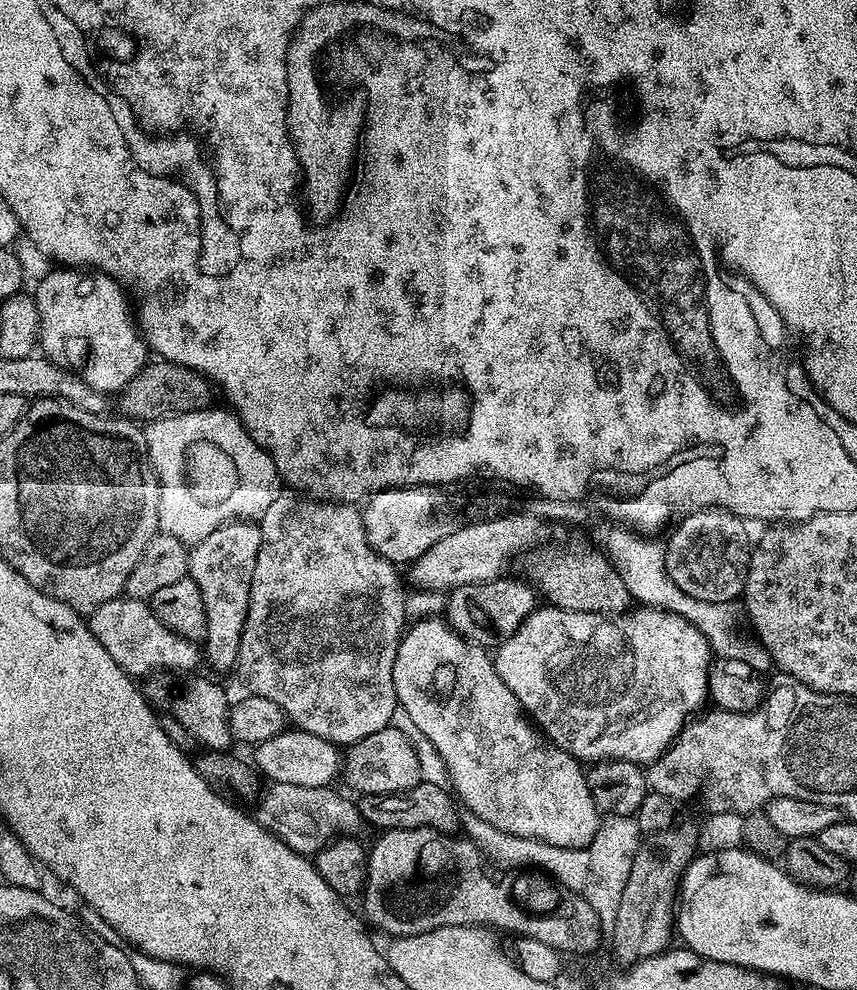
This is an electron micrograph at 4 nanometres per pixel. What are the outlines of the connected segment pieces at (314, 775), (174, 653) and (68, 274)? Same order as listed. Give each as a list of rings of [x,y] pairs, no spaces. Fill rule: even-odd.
[[[285,730],[274,738],[255,745],[254,752],[256,771],[273,784],[327,788],[333,783],[332,779],[339,777],[342,772],[341,749],[326,738],[318,738],[309,732]]]
[[[117,598],[110,602],[102,602],[102,606],[98,606],[98,610],[94,610],[91,616],[87,617],[88,629],[94,634],[94,638],[98,638],[98,642],[102,642],[106,654],[110,654],[110,658],[114,658],[114,662],[118,662],[118,666],[122,666],[122,670],[127,672],[133,678],[151,677],[153,674],[159,673],[160,668],[169,668],[172,672],[188,672],[184,674],[192,674],[199,664],[202,664],[202,648],[197,641],[187,640],[178,634],[174,634],[166,626],[162,626],[162,622],[158,622],[158,618],[152,613],[151,603],[143,600],[130,600],[127,598]]]
[[[60,266],[57,272],[48,272],[34,289],[40,315],[38,348],[47,359],[74,372],[94,390],[105,394],[119,394],[150,360],[150,349],[138,327],[130,307],[130,296],[120,281],[104,272]]]

